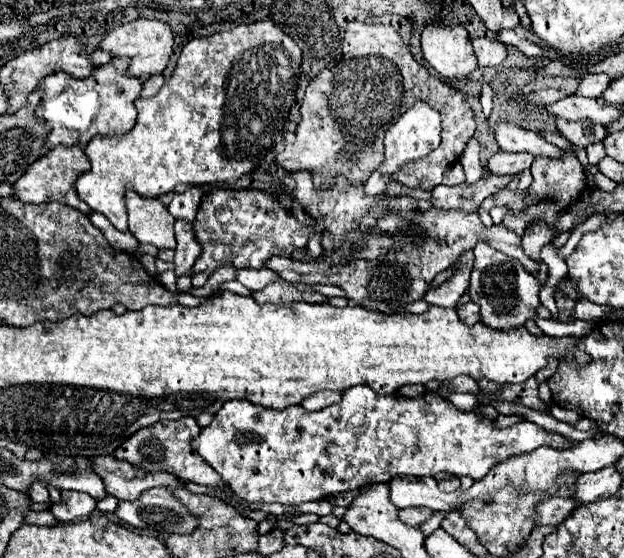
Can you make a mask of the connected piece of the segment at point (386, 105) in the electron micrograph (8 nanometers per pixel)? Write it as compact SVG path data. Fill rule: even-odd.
M351 22L345 30L341 60L331 62L309 82L295 142L287 144L283 152L275 156L275 164L287 172L309 170L315 188L321 190L327 188L327 184L335 184L337 174L347 176L351 184L363 184L371 172L383 164L383 136L387 128L417 100L441 112L443 140L441 146L425 158L403 164L401 174L395 174L395 178L409 188L431 190L441 184L445 168L457 162L473 136L473 112L459 90L429 74L429 70L413 58L409 46L393 26ZM347 98L349 108L343 108L343 100Z

